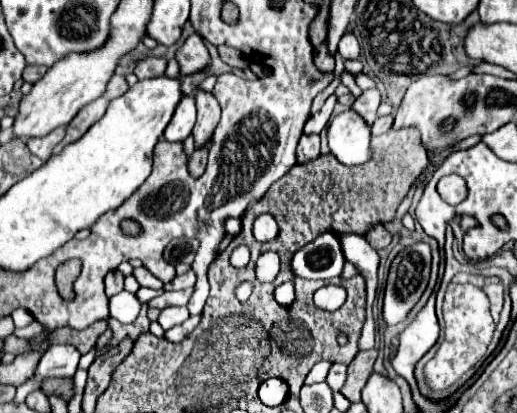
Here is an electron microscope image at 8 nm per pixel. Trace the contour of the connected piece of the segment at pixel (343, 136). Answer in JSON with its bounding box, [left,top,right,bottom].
[326,112,370,166]

